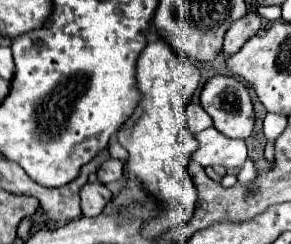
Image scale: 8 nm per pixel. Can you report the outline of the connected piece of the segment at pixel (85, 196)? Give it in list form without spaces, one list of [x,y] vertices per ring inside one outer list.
[[[86,183],[80,191],[80,199],[82,199],[82,215],[96,217],[104,209],[104,205],[112,199],[112,193],[102,183]]]

